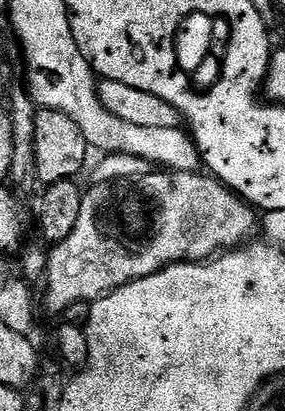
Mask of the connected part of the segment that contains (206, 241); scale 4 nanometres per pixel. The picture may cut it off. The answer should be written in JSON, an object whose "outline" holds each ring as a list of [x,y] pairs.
{"outline":[[[192,170],[151,172],[142,174],[139,178],[120,178],[117,182],[100,182],[91,185],[91,187],[91,190],[87,189],[82,195],[80,217],[76,220],[76,228],[72,228],[72,236],[68,236],[63,242],[57,243],[57,245],[49,251],[46,260],[46,277],[44,279],[44,287],[46,286],[46,302],[54,310],[66,310],[69,306],[76,305],[77,302],[93,304],[104,295],[113,292],[113,290],[118,290],[121,286],[127,286],[129,282],[135,282],[144,276],[152,276],[156,272],[166,269],[168,266],[176,266],[182,263],[205,263],[207,260],[213,259],[223,252],[229,252],[235,248],[241,247],[243,243],[251,237],[249,234],[253,232],[254,226],[256,230],[256,218],[254,222],[255,211],[251,209],[243,199],[239,198],[230,187],[223,186],[217,178],[207,176],[202,172],[195,172]]]}

